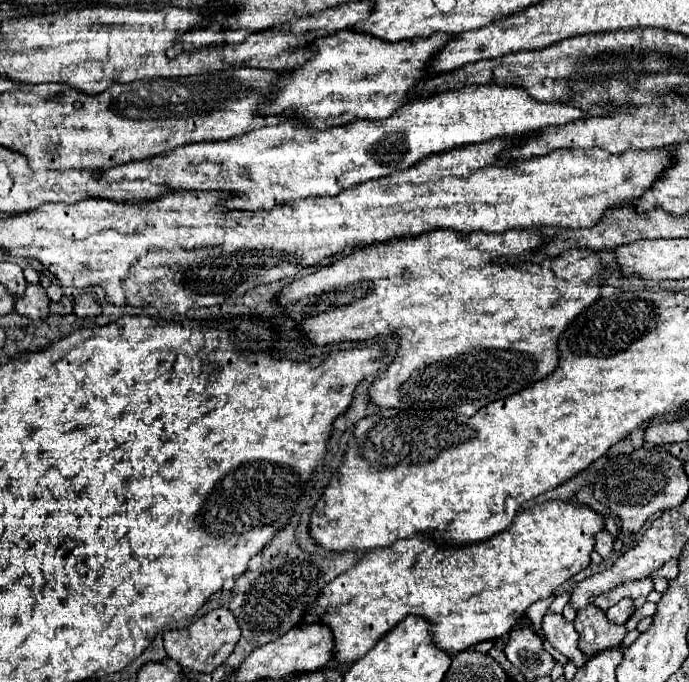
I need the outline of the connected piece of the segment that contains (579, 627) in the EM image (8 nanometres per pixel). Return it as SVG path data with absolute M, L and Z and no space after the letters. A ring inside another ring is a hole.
M588 604L586 608L580 608L574 620L574 628L580 636L578 648L586 654L592 656L596 652L622 646L622 638L626 636L626 628L612 624L606 618L606 612Z

